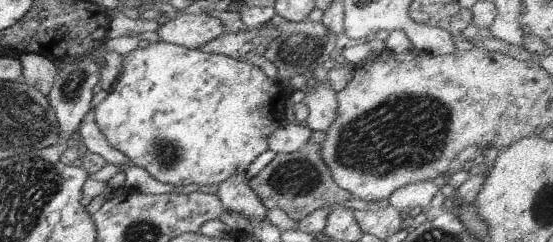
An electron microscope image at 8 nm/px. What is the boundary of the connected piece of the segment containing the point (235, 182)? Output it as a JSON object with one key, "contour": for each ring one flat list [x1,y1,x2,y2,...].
{"contour":[[246,173,236,174,219,185,217,196,227,211,235,211,251,219,266,220,267,208,250,185]]}

